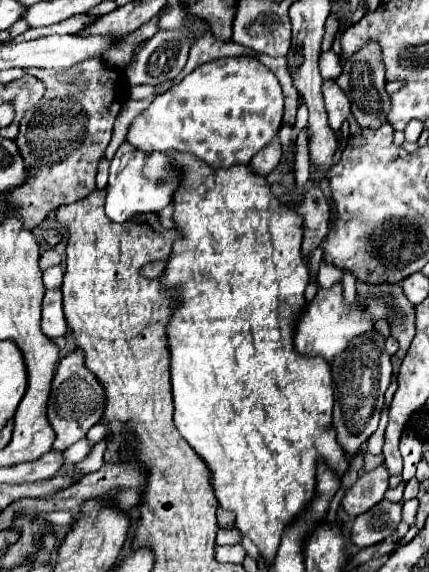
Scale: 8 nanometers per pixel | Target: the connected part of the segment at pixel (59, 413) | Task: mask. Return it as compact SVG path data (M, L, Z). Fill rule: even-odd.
M74 350L66 358L62 358L56 368L56 374L52 380L52 392L48 400L48 420L56 432L56 440L52 448L62 452L74 442L82 440L86 432L102 418L104 402L106 402L106 396L102 392L102 384L98 384L98 380L94 380L94 374L90 374L90 370L84 366L82 352Z

